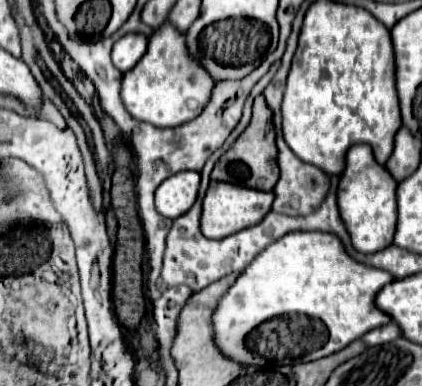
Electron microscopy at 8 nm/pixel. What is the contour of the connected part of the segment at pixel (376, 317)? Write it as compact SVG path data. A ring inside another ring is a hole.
M289 232L269 244L223 294L211 316L213 338L219 352L243 366L255 362L255 354L247 352L245 336L261 322L283 314L311 314L321 320L327 330L327 340L313 352L305 352L301 362L319 360L343 350L353 340L361 338L365 346L379 346L399 336L399 326L391 322L373 302L375 294L391 282L391 274L355 262L335 234L327 232Z

